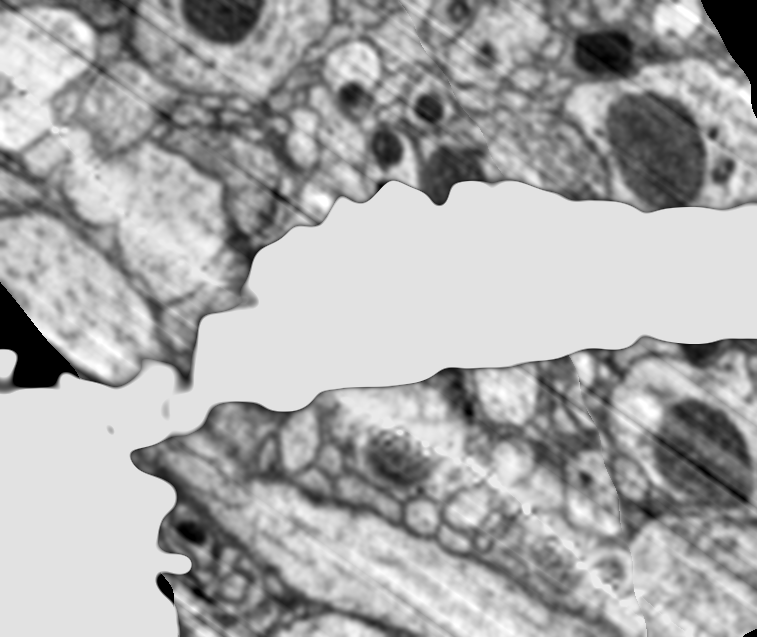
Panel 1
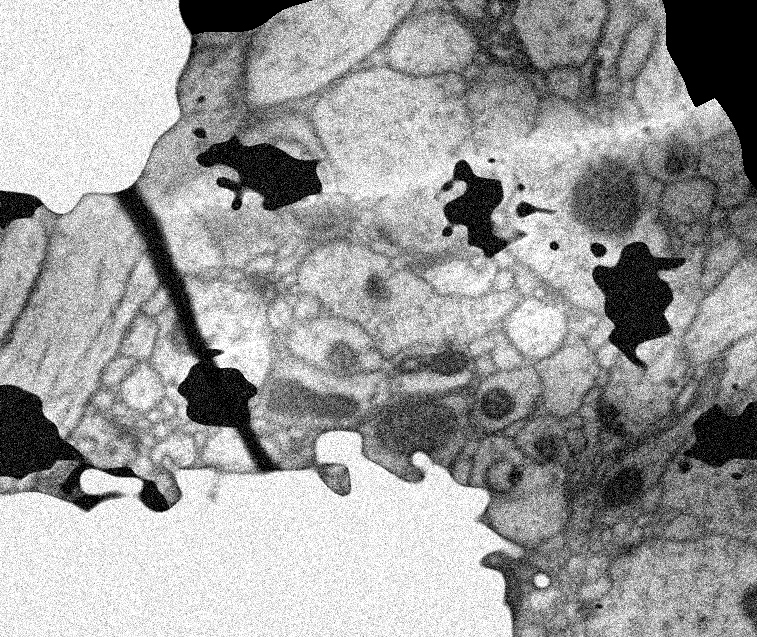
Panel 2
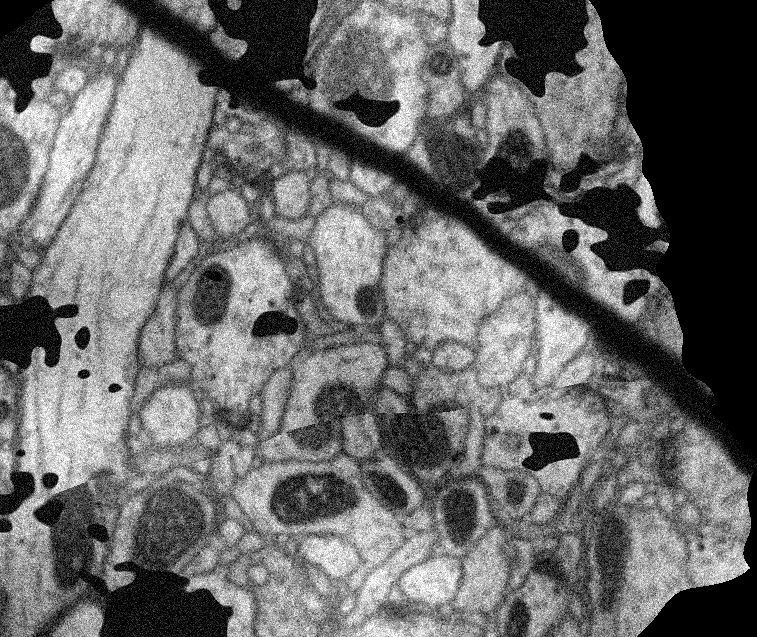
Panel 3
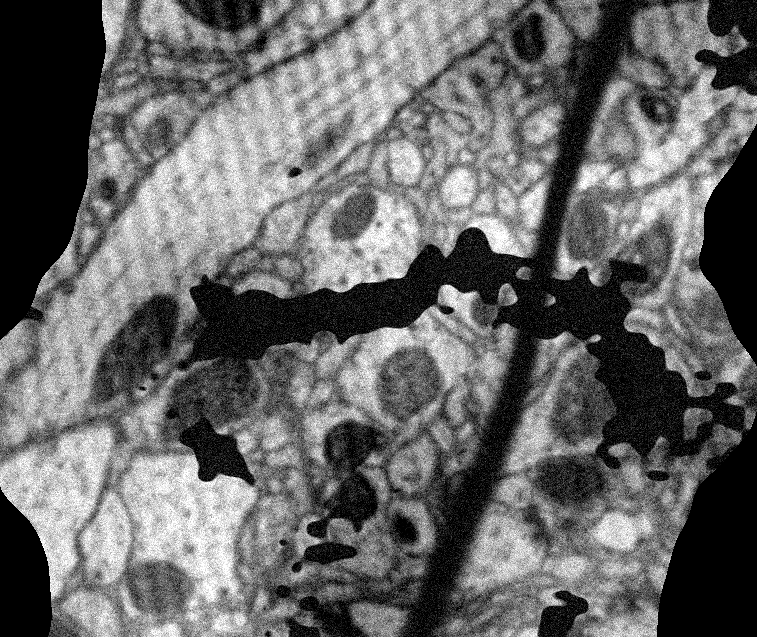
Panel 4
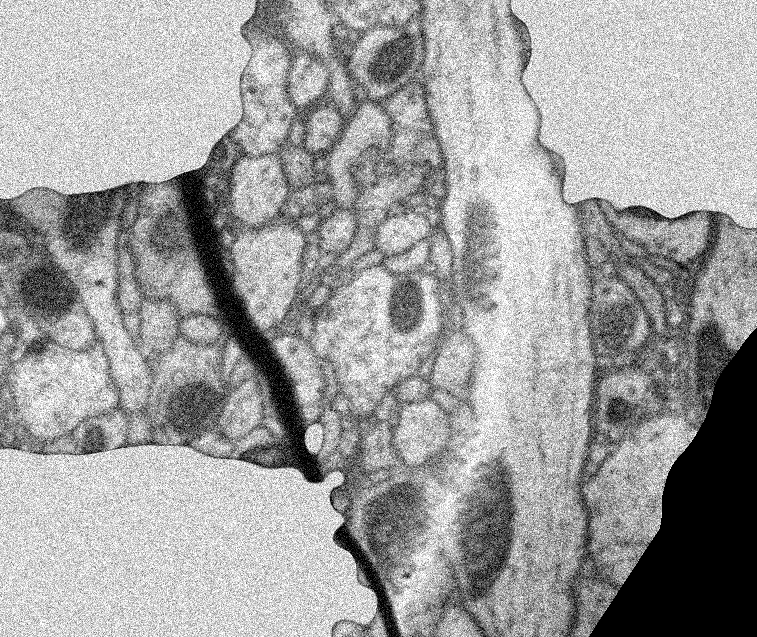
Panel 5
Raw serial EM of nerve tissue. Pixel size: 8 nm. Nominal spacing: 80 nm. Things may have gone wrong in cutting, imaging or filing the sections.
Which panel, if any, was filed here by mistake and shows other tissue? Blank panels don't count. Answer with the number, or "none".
none

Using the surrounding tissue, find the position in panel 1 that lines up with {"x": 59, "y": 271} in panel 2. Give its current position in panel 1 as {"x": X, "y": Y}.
{"x": 360, "y": 598}

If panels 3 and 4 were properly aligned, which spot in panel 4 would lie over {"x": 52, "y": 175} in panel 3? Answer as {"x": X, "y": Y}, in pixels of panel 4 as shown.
{"x": 277, "y": 27}

